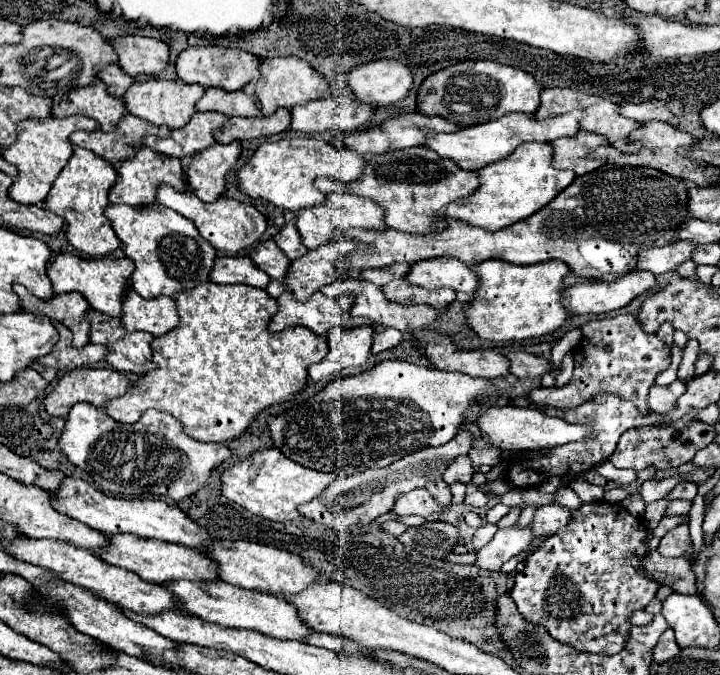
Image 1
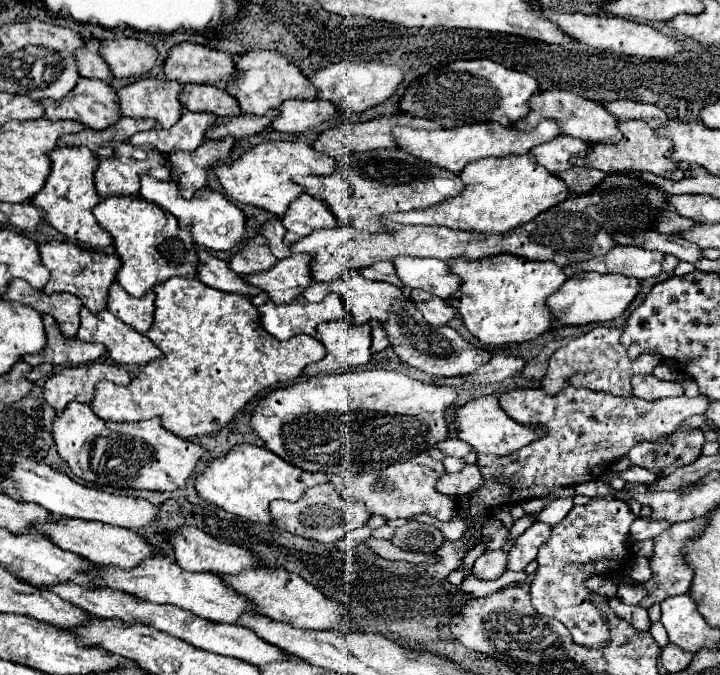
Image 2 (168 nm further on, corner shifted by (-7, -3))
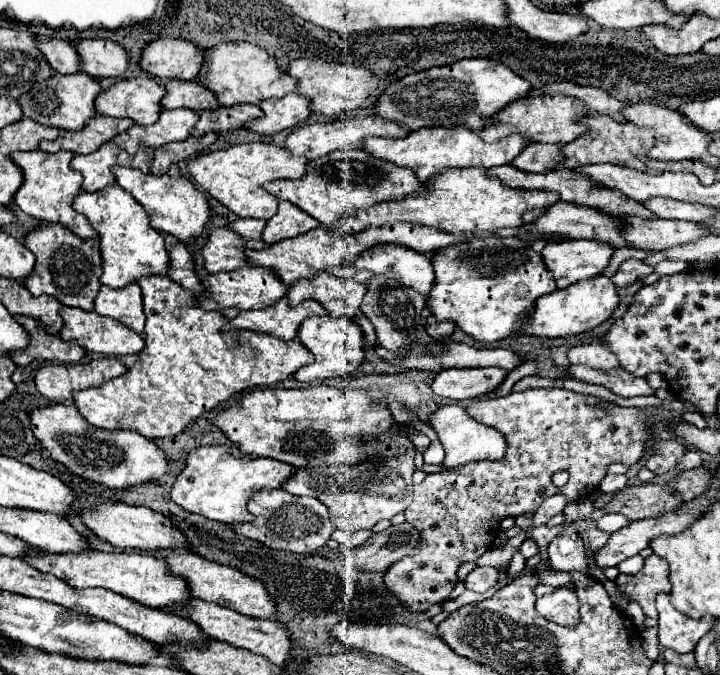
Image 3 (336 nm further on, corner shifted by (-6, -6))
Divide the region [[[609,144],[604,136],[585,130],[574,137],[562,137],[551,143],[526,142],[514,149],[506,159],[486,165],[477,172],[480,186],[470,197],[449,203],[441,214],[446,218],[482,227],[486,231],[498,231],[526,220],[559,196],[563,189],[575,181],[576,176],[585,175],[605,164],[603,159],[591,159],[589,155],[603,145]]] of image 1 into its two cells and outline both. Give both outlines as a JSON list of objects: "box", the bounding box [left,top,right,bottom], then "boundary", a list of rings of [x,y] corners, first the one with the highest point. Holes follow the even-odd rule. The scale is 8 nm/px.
[{"box":[551,130,609,175],"boundary":[[[585,130],[574,137],[562,137],[551,141],[553,147],[552,166],[559,170],[570,170],[575,175],[585,175],[605,164],[603,159],[591,159],[589,155],[603,145],[609,144],[604,136]]]},{"box":[441,142,577,231],"boundary":[[[526,142],[514,149],[506,159],[486,165],[477,172],[480,186],[470,197],[449,203],[441,214],[446,218],[482,227],[486,231],[498,231],[526,220],[559,196],[563,189],[575,181],[577,175],[570,170],[559,170],[552,166],[551,143]]]}]

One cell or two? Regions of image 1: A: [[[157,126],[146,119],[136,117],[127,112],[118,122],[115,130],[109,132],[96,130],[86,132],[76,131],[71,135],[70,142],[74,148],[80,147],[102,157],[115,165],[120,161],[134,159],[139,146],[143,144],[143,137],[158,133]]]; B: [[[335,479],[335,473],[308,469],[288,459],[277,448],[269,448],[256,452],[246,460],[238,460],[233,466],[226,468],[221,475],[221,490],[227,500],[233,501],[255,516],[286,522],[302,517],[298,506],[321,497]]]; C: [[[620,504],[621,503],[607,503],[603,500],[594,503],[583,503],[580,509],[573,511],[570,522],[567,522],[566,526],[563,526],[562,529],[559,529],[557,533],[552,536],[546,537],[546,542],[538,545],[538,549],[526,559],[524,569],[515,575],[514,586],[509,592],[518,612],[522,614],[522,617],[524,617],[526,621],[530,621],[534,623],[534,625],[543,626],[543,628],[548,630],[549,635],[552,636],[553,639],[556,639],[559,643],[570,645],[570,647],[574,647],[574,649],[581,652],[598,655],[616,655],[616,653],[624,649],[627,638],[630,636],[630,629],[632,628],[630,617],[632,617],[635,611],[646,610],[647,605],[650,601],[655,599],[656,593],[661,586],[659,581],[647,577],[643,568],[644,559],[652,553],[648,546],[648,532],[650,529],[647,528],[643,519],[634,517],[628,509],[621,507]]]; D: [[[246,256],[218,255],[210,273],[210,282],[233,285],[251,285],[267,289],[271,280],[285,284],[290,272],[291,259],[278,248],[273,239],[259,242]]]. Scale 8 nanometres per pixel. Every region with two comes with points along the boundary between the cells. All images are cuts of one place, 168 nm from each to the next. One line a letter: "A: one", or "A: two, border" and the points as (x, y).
A: one
B: one
C: one
D: two, border (248, 255), (259, 268), (271, 279)

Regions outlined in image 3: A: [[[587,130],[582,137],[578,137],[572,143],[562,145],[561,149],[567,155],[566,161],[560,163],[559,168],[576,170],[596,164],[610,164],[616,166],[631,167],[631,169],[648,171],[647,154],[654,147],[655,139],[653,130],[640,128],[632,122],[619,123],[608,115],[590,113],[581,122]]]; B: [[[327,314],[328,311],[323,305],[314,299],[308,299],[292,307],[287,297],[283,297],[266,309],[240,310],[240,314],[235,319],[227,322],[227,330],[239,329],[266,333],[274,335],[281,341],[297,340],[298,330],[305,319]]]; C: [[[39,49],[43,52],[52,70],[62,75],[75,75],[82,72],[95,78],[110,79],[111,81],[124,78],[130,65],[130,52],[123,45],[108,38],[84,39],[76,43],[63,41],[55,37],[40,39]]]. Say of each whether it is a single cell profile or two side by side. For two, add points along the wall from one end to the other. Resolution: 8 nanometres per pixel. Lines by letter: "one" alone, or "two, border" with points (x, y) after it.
A: one
B: one
C: two, border (75, 43), (75, 50), (81, 60), (83, 71)

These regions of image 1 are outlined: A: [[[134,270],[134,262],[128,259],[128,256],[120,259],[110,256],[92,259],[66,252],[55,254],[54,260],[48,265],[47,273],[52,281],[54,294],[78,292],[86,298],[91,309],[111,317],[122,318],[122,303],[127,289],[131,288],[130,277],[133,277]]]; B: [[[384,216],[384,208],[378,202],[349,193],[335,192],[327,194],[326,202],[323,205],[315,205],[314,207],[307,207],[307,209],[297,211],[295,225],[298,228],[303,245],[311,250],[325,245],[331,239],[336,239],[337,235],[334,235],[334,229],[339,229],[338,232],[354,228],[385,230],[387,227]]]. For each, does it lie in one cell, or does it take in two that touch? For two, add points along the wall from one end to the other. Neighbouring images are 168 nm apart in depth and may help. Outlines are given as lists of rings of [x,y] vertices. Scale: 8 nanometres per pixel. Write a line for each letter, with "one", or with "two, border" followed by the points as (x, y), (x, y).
A: one
B: one

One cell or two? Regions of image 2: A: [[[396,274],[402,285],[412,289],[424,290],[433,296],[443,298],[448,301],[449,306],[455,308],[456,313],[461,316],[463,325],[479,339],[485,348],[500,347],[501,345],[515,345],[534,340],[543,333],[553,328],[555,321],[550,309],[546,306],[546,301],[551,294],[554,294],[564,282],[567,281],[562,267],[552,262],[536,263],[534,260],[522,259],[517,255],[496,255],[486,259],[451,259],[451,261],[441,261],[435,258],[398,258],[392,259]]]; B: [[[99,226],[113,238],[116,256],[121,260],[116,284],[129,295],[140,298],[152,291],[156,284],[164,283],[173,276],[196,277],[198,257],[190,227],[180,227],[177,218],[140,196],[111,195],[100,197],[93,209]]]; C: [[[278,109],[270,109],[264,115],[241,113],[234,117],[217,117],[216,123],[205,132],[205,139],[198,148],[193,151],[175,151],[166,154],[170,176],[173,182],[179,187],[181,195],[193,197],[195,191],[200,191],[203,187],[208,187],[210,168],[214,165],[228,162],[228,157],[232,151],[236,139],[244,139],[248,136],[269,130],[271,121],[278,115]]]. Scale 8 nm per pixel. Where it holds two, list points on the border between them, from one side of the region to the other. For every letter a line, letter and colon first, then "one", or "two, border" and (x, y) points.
A: two, border (446, 261), (449, 269), (459, 278), (459, 286), (455, 293), (447, 300)
B: one
C: two, border (205, 139), (217, 139), (226, 136), (231, 136), (235, 139)

